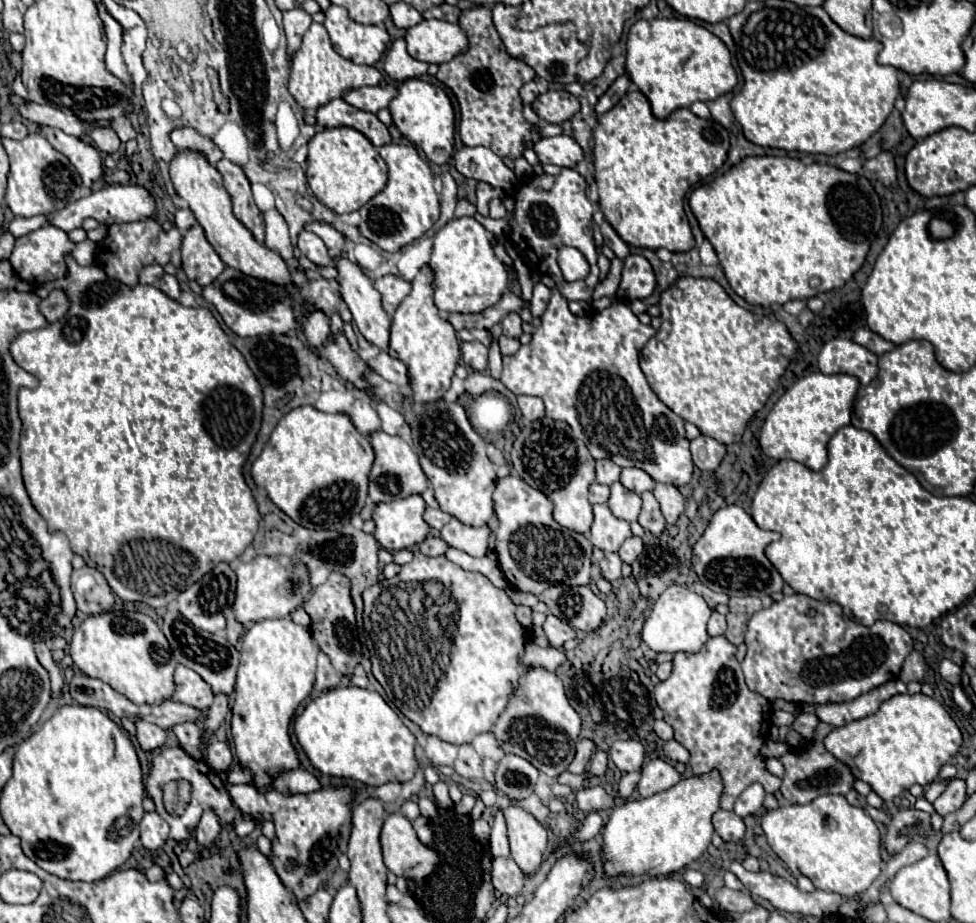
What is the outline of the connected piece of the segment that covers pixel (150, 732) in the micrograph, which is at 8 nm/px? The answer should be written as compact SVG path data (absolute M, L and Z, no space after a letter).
M137 721L137 741L143 751L153 751L167 743L167 733L155 723Z

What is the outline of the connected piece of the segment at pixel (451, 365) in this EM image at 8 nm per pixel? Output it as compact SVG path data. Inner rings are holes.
M429 265L421 267L417 277L411 281L413 283L411 293L397 307L393 315L393 323L391 323L389 353L407 363L413 399L417 403L435 401L443 397L443 393L451 385L451 377L461 357L459 339L455 335L453 325L445 317L441 317L439 309L433 303L433 279L435 275L431 267Z

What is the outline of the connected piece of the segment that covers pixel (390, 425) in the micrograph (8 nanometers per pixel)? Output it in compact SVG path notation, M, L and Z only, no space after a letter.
M371 397L371 403L375 405L379 417L381 417L381 423L383 423L383 431L387 435L397 435L399 427L403 425L403 417L401 413L397 413L395 409L391 409L385 401L381 401L379 397Z

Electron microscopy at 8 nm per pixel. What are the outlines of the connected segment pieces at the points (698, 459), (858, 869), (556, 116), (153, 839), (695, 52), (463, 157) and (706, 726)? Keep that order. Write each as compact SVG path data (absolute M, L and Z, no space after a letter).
M699 435L697 439L691 441L693 463L695 463L695 467L699 467L703 471L715 471L719 467L719 463L723 461L725 453L727 453L727 447L719 441L715 441L713 437Z
M823 795L819 799L813 799L807 805L787 805L787 807L773 809L763 817L761 827L765 831L765 837L771 849L779 855L779 859L785 861L789 869L795 867L801 875L809 877L813 885L821 891L831 891L845 897L853 897L867 891L867 887L881 873L881 865L883 865L881 833L875 821L861 807L849 805L843 795Z
M547 91L533 101L533 111L547 123L563 123L579 111L579 101L567 91Z
M145 813L139 829L141 829L143 847L151 851L163 847L169 837L169 825L157 813Z
M639 19L627 37L627 71L631 81L649 99L653 115L665 119L679 107L689 107L695 101L717 99L737 85L737 71L731 63L727 45L689 19Z
M463 147L455 153L455 167L465 177L475 181L491 183L493 187L501 187L511 191L517 183L515 173L503 163L499 155L495 155L487 147Z
M709 637L709 641L699 653L675 653L671 677L655 687L655 699L663 709L665 721L675 729L675 739L691 753L689 767L693 769L693 773L701 775L711 769L721 771L725 785L721 807L725 811L733 811L733 803L737 801L737 797L743 793L745 787L755 781L765 787L765 793L777 793L781 787L781 779L765 769L765 759L759 755L759 749L765 743L767 729L771 725L771 703L745 685L741 665L735 659L735 653L737 647L729 643L727 637Z

